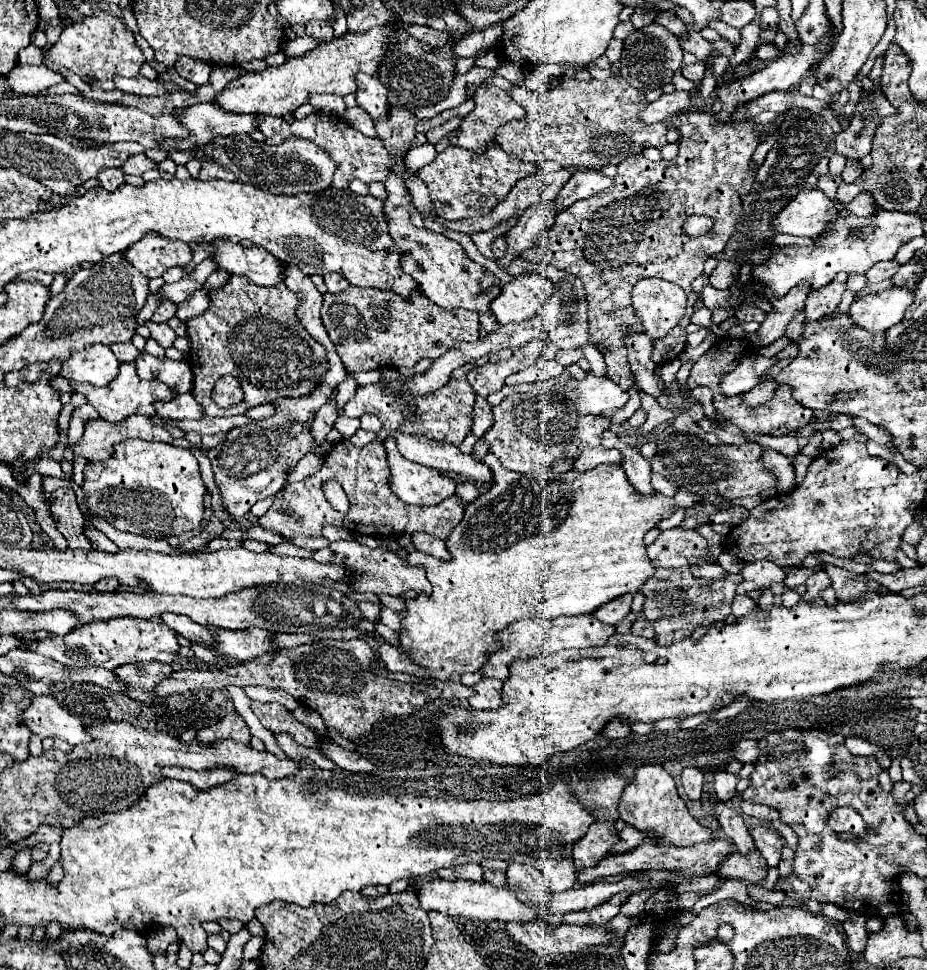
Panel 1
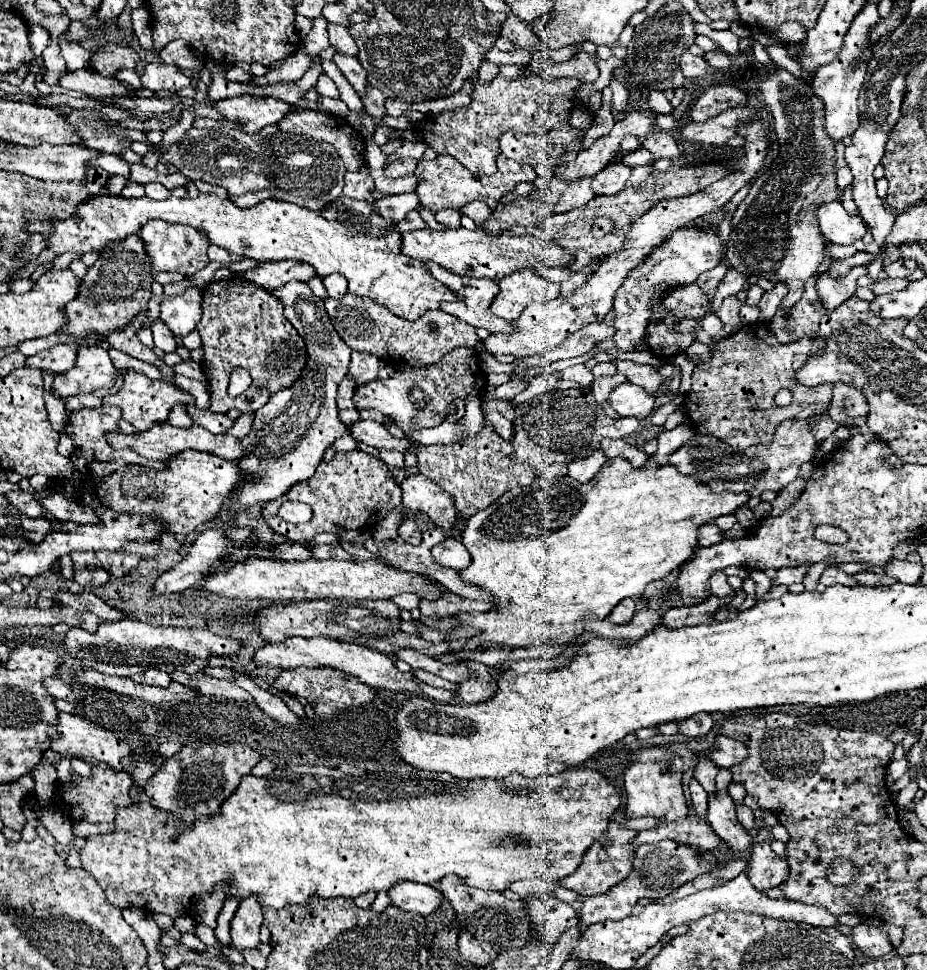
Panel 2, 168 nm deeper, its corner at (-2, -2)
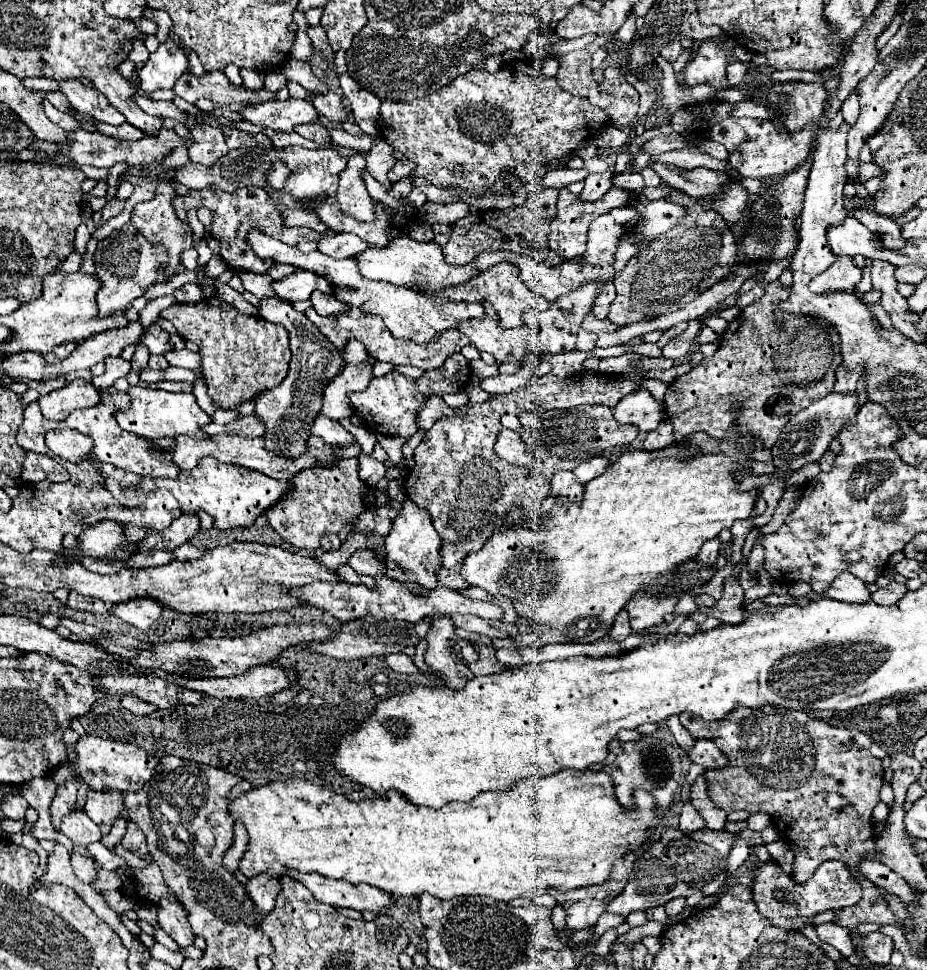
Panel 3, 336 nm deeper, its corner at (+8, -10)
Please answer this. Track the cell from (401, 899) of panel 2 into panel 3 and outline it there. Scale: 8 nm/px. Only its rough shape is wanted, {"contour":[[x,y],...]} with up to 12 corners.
{"contour":[[319,874],[289,876],[319,902],[335,908],[385,914],[391,894]]}

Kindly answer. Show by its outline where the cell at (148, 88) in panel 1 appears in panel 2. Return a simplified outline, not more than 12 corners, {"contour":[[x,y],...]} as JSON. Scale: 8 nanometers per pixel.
{"contour":[[153,62],[141,76],[143,88],[177,92],[191,84],[177,64]]}

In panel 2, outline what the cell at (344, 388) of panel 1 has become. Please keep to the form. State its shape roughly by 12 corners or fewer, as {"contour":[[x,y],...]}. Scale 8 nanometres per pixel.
{"contour":[[353,352],[349,376],[357,384],[377,378],[385,362],[367,352]]}

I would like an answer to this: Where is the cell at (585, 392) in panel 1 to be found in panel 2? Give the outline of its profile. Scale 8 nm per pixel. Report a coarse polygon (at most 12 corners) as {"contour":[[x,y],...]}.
{"contour":[[621,384],[611,392],[619,416],[647,418],[655,394],[637,384]]}

